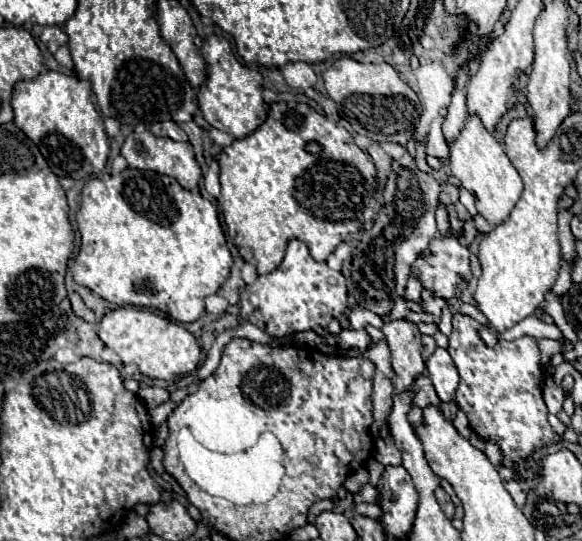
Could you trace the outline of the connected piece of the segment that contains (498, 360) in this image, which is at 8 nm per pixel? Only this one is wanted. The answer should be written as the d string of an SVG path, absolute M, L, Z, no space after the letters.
M453 315L453 333L447 351L461 375L457 401L467 411L471 429L501 449L503 465L517 465L515 475L525 475L527 457L537 447L551 445L555 437L543 401L543 371L537 339L525 335L515 341L497 341L497 347L485 347L479 329L481 323L475 319Z

